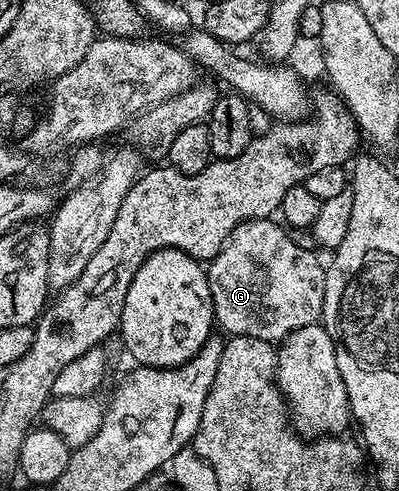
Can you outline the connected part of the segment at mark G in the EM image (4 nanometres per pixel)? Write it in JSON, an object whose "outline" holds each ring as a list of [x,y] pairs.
{"outline":[[[273,218],[236,225],[206,267],[217,326],[227,336],[256,337],[277,344],[288,333],[319,322],[326,267],[316,256],[314,251],[300,249],[297,238]]]}

